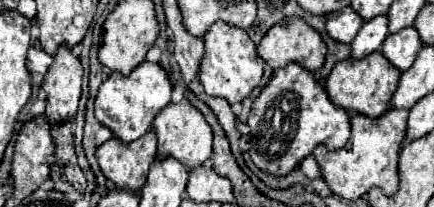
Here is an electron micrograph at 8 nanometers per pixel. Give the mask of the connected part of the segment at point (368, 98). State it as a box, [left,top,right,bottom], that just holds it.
[325,52,399,118]

